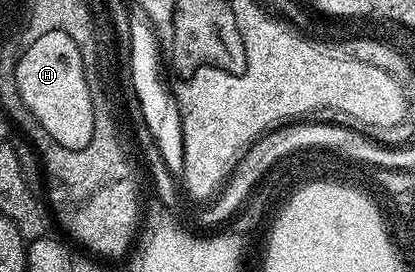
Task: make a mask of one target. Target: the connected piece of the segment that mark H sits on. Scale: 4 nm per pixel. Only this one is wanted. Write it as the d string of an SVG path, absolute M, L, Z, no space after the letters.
M65 31L41 34L20 51L17 66L19 94L35 120L64 148L82 150L91 144L94 117L91 95L84 79L83 60L75 40Z

